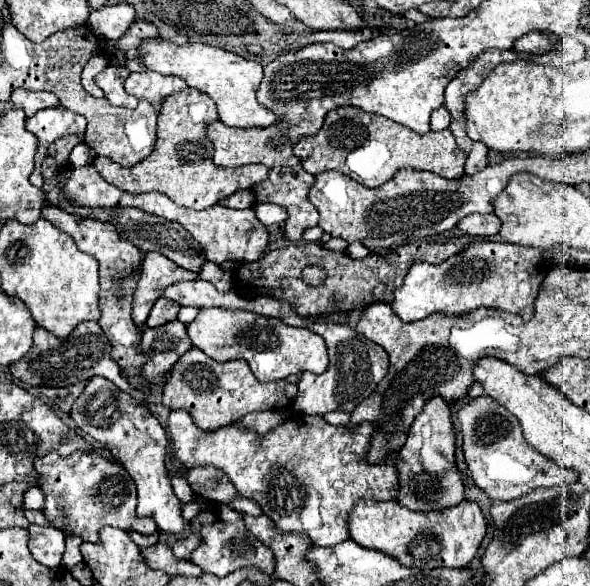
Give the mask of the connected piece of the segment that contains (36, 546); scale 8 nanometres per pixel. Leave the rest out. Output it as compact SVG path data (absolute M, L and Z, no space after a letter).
M30 524L28 532L34 560L38 560L46 568L58 568L64 554L64 532L54 526L42 528L36 524Z

